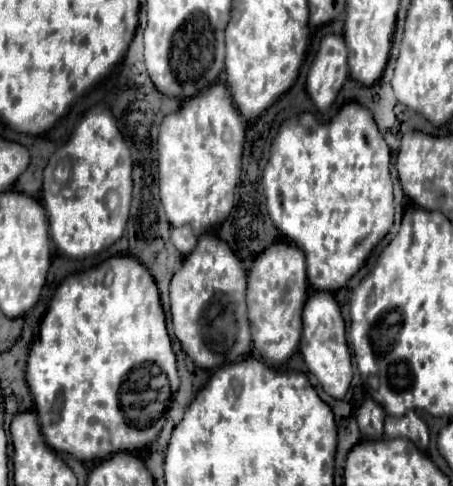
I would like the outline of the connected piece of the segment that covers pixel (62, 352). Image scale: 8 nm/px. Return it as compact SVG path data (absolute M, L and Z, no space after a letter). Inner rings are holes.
M112 256L92 270L64 278L50 302L46 320L40 324L38 338L32 342L32 348L28 352L26 380L36 404L42 434L46 436L50 448L54 448L56 452L74 454L78 460L104 460L112 452L138 450L150 444L162 430L164 420L160 418L148 428L134 428L126 422L124 412L120 410L120 400L116 400L120 384L136 384L138 394L158 394L156 400L172 400L174 390L170 386L170 380L178 380L176 356L166 330L164 310L160 304L156 282L148 268L132 256ZM108 270L114 272L114 282L110 286L104 286L102 280ZM58 392L62 394L62 408L60 414L54 414Z

